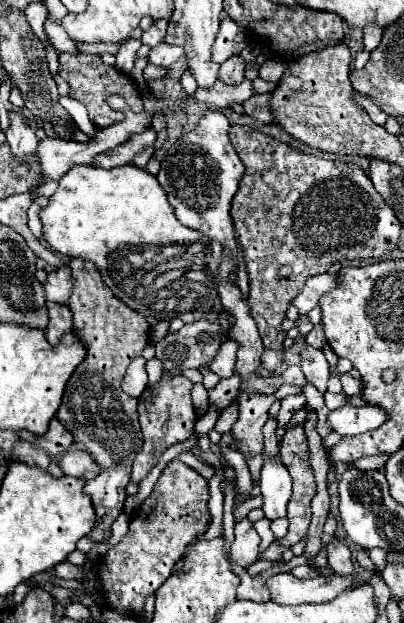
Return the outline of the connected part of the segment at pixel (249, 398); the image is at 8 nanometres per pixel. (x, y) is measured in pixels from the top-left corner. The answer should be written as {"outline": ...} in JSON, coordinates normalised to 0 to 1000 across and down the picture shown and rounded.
{"outline":[[[597,628],[587,637],[592,647],[592,673],[577,682],[577,701],[597,708],[597,724],[611,730],[646,727],[651,714],[651,679],[666,669],[666,653],[676,650],[681,634],[646,634],[621,628]]]}

